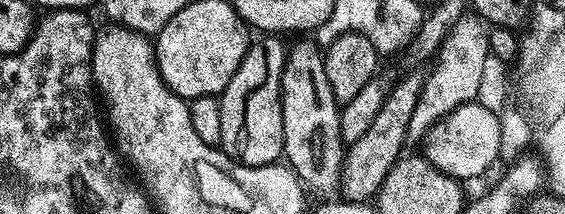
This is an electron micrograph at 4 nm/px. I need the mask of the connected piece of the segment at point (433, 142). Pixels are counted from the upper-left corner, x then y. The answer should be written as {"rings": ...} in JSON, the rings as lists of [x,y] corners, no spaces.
{"rings":[[[474,100],[455,108],[436,122],[424,136],[423,156],[439,172],[458,180],[477,178],[500,155],[500,118],[481,100]]]}

